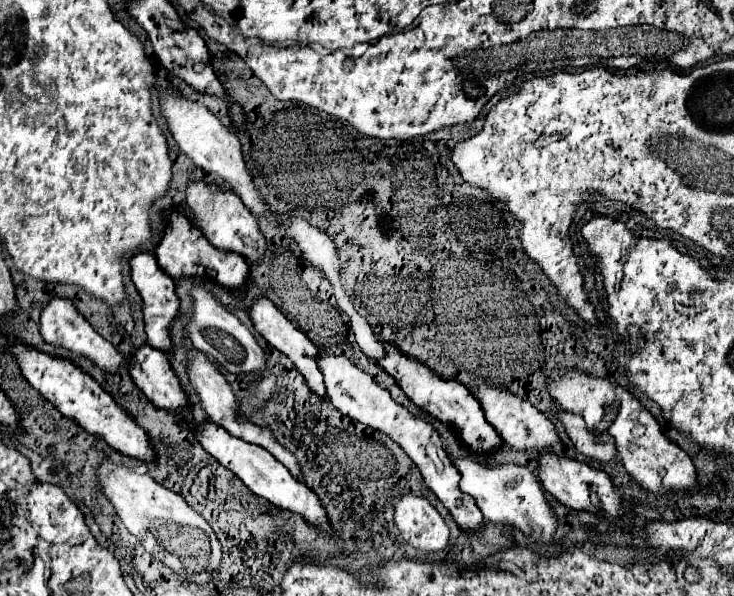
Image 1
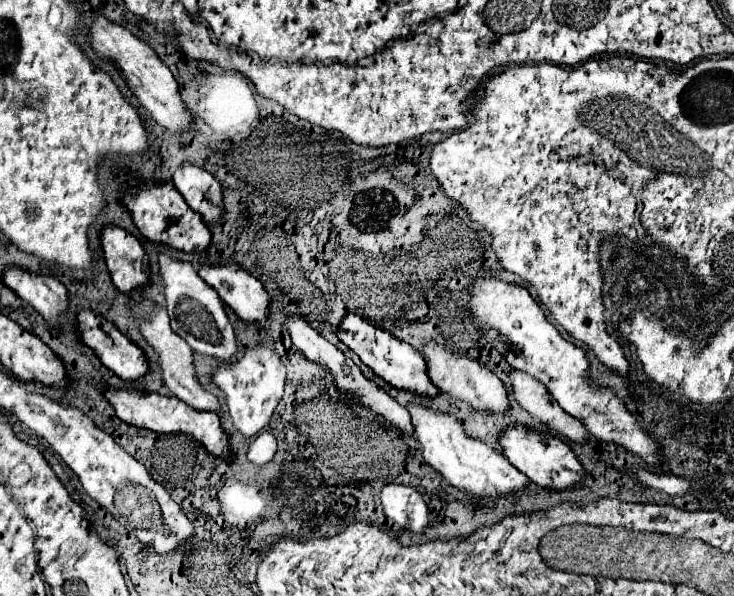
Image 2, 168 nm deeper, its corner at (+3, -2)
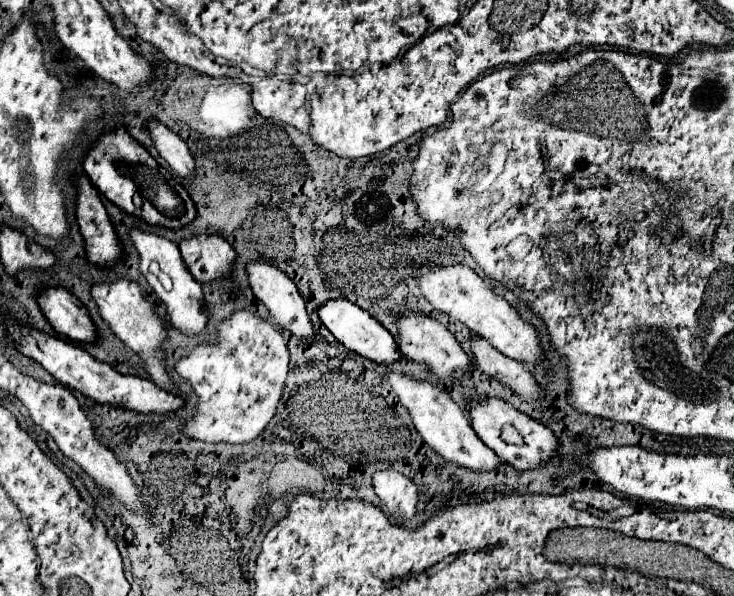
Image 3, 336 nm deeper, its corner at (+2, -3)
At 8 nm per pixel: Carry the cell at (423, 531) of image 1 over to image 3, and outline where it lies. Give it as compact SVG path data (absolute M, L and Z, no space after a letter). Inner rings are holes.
M378 470L372 474L372 486L396 520L410 520L416 514L416 484L404 474L396 470Z

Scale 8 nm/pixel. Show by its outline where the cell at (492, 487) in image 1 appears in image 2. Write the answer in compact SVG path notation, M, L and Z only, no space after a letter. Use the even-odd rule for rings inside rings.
M409 405L407 409L411 413L411 423L415 427L417 441L421 443L425 463L431 465L437 473L441 473L443 479L449 481L453 487L477 497L495 499L495 495L517 493L527 487L527 483L531 483L517 467L513 467L505 459L505 455L499 455L489 445L467 437L455 417L447 413L429 411L419 405Z

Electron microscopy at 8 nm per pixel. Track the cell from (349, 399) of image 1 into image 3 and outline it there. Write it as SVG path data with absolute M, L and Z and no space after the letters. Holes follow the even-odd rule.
M248 262L246 264L246 272L248 272L248 280L250 280L250 288L256 294L258 300L262 300L266 304L266 308L270 310L272 318L286 330L290 330L294 336L298 338L314 338L316 332L310 324L310 318L306 314L306 304L296 288L296 284L276 266L272 266L270 262Z

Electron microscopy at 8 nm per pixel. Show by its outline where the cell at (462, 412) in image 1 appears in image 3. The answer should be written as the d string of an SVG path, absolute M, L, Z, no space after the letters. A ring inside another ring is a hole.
M336 298L336 300L328 300L328 302L320 304L318 316L320 316L322 324L334 334L334 338L338 342L342 342L348 350L352 350L364 358L370 358L374 362L386 362L386 364L402 358L392 334L378 320L374 320L366 310L360 310L360 306L348 302L346 298Z

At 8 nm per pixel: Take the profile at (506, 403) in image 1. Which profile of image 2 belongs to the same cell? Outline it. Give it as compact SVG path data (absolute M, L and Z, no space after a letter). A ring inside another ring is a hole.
M427 343L423 357L427 361L427 371L431 375L431 381L441 391L449 393L455 399L469 403L479 413L491 413L491 415L507 415L509 413L509 409L511 409L509 407L509 393L507 393L505 385L501 383L501 379L495 373L491 373L487 367L467 359L465 355L445 351L433 343Z

